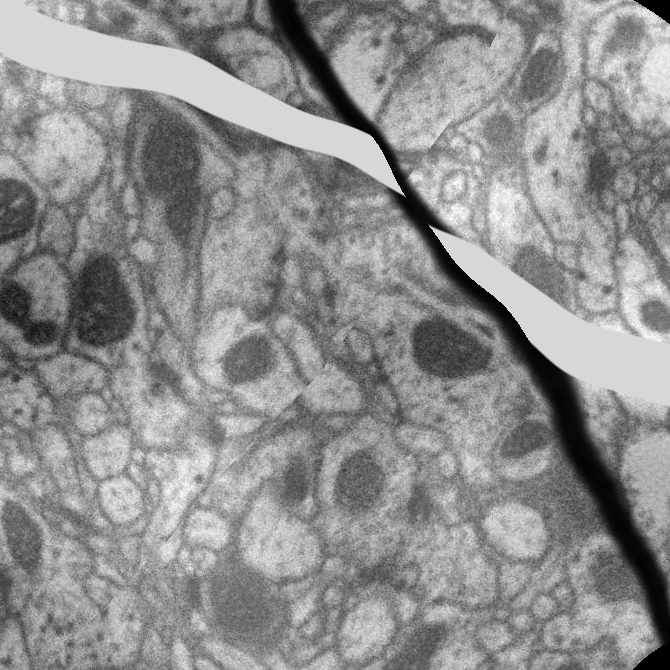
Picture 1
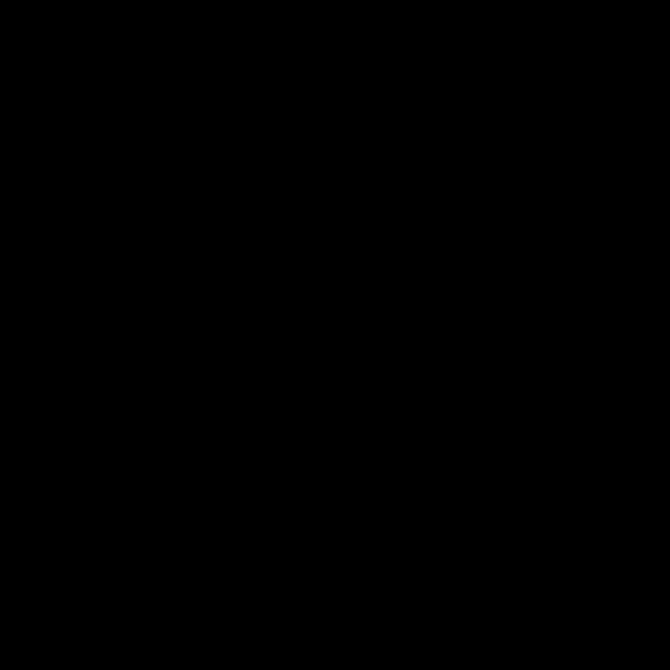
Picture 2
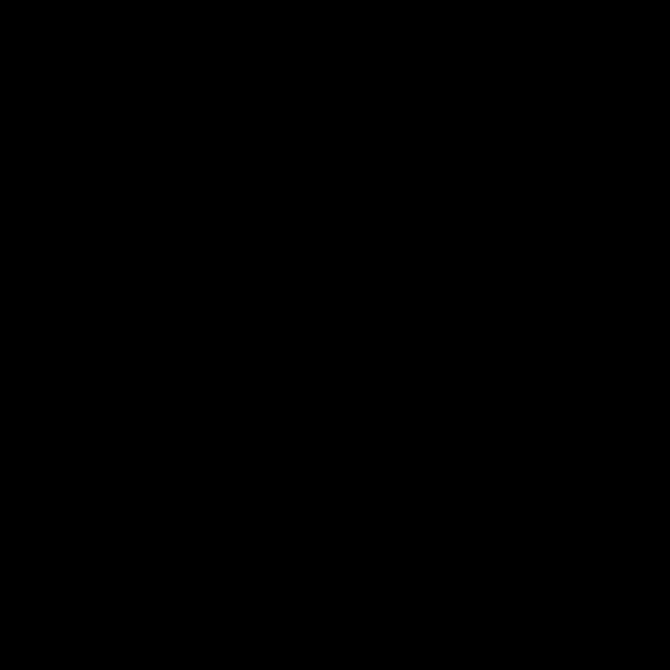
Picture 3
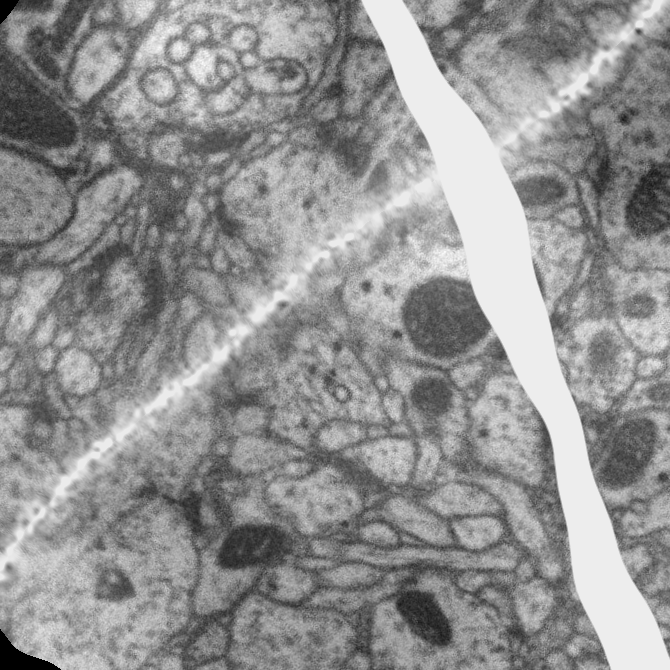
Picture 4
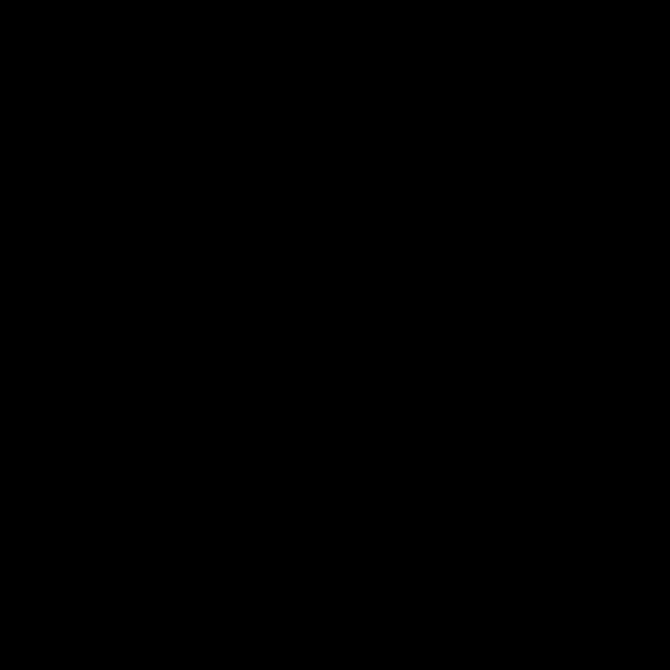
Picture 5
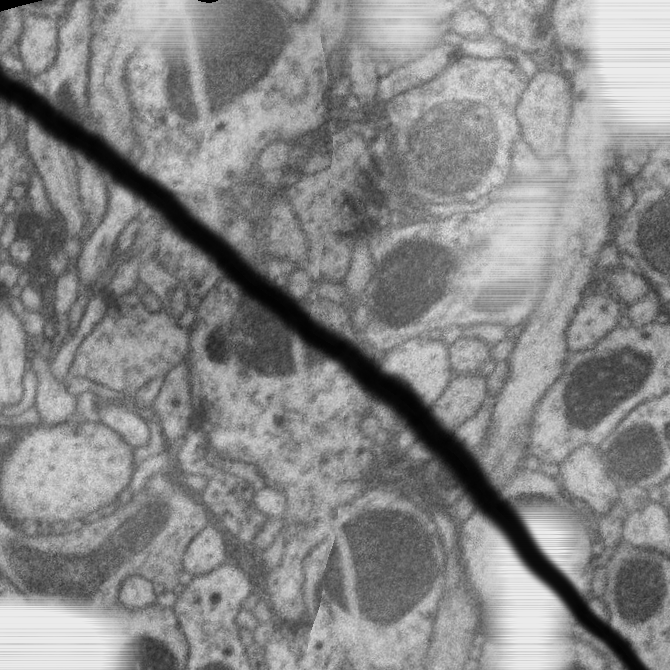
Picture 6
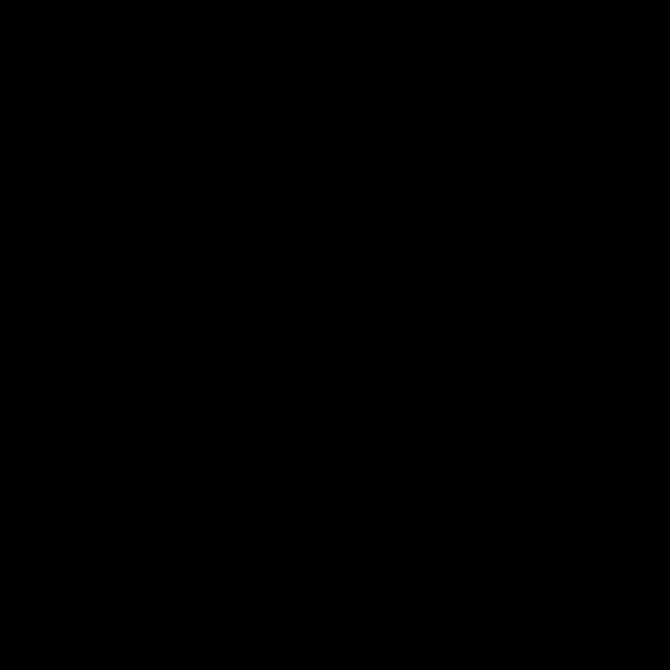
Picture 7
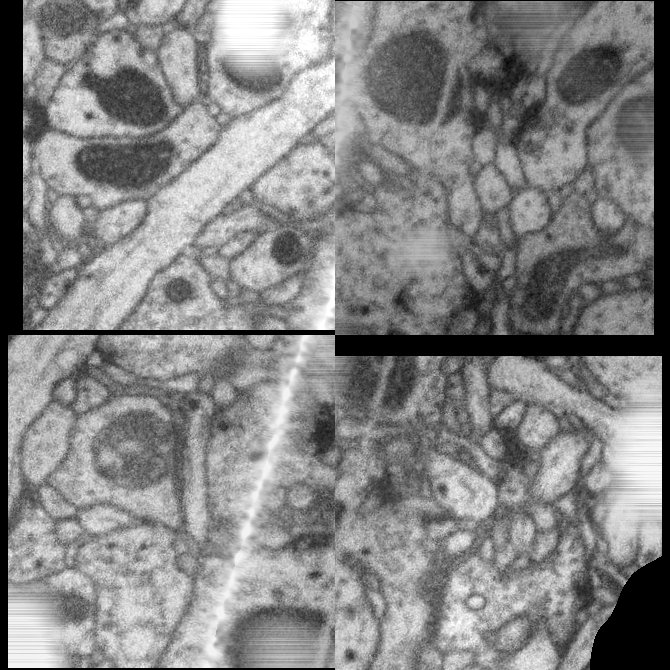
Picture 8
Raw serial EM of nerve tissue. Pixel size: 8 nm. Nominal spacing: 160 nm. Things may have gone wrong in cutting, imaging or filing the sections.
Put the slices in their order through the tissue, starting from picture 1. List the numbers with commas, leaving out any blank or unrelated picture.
1, 6, 8, 4

